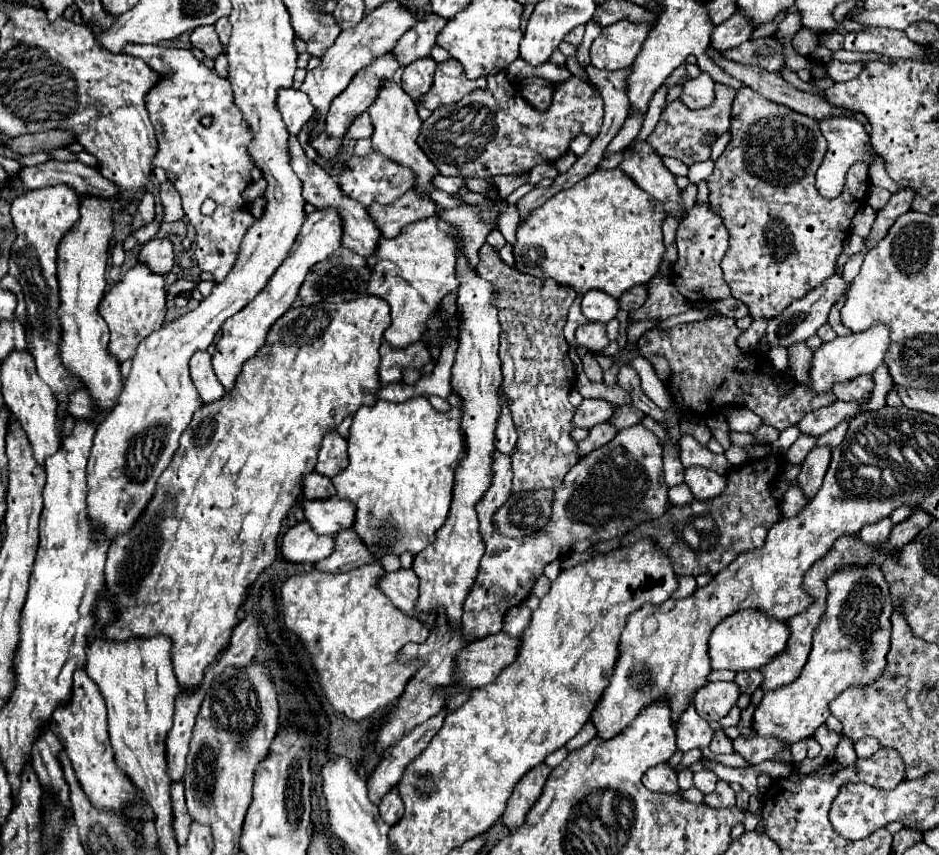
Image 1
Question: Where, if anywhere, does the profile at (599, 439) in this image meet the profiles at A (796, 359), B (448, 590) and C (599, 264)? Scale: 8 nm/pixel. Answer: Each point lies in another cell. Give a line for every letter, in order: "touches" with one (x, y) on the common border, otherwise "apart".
A: apart
B: apart
C: apart

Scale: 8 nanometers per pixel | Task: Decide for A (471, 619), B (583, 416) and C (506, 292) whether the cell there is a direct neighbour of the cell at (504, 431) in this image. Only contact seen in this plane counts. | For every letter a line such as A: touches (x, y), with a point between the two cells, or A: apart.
A: touches (503, 454)
B: apart
C: touches (512, 421)

